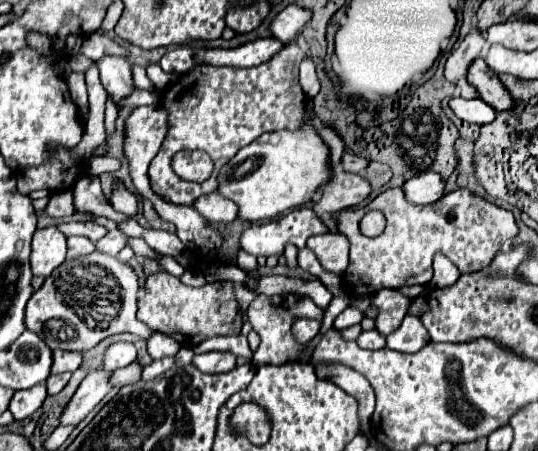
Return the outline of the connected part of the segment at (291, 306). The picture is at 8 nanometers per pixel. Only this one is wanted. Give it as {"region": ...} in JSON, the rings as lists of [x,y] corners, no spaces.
{"region":[[[257,294],[255,300],[251,302],[247,310],[247,318],[253,324],[253,330],[261,336],[259,350],[255,352],[255,366],[263,364],[285,364],[285,362],[295,362],[301,360],[305,344],[299,344],[291,332],[291,326],[297,318],[323,318],[323,310],[315,306],[315,302],[307,296],[299,294],[283,294],[283,296],[263,296]]]}

